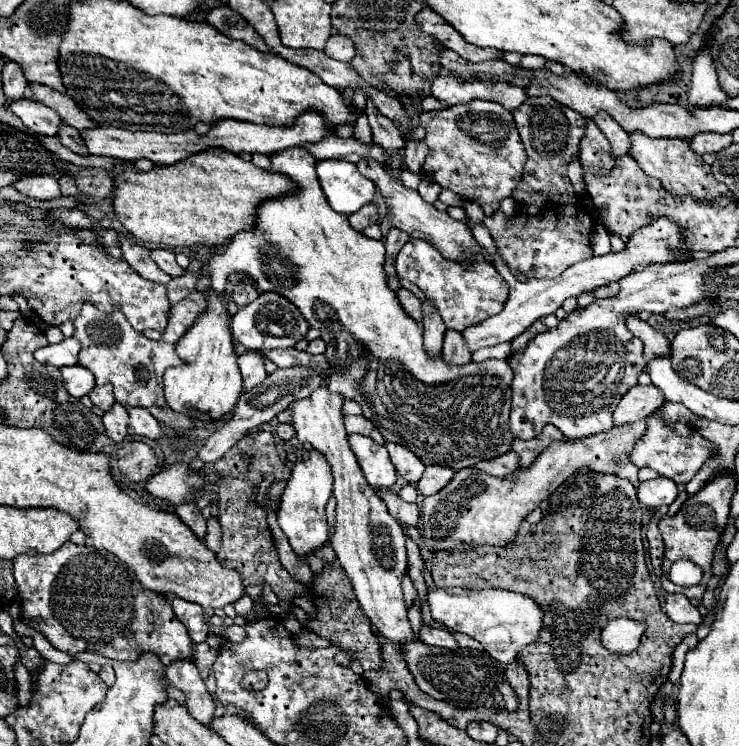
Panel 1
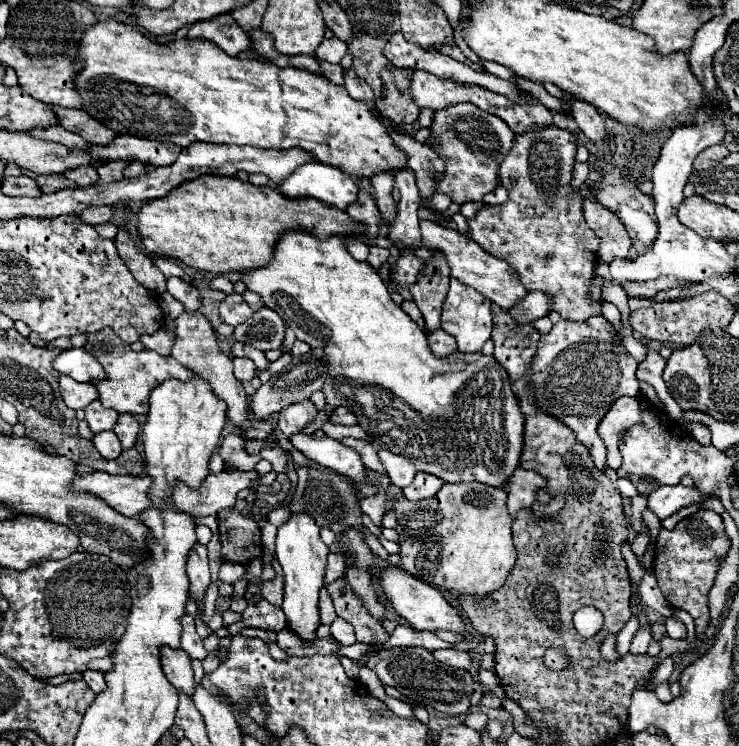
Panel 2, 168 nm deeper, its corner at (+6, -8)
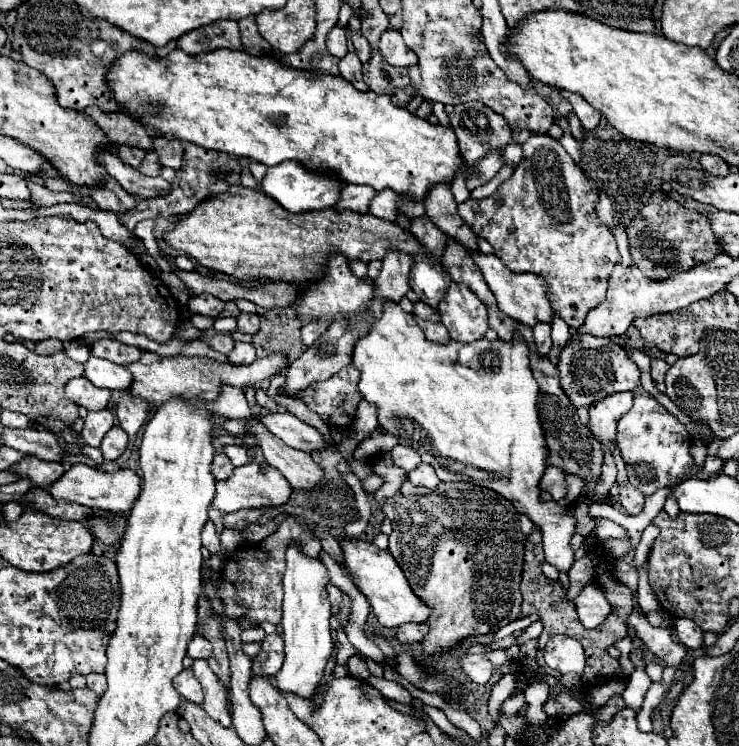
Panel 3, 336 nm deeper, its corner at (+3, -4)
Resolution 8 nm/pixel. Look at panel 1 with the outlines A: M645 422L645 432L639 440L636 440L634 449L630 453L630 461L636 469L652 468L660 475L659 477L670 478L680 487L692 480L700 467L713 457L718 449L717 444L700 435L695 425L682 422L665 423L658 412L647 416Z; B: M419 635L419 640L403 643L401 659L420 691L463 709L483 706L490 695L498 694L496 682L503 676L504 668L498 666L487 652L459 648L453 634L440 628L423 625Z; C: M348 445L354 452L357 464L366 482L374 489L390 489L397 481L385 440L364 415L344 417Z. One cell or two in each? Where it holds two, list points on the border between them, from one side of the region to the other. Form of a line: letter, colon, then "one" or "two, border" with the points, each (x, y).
A: one
B: two, border (419, 639), (430, 645), (446, 647), (449, 650), (458, 647)
C: two, border (348, 434), (352, 432), (362, 433), (368, 435), (377, 443), (384, 445)

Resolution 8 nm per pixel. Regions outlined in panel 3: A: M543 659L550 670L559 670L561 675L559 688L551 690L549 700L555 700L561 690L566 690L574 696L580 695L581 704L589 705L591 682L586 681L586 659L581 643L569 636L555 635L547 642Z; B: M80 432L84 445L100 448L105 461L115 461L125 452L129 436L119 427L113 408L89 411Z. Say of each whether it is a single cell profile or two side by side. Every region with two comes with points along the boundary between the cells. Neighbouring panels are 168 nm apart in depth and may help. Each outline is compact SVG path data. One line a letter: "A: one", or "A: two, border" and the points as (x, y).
A: one
B: two, border (116, 424), (104, 435), (100, 447)

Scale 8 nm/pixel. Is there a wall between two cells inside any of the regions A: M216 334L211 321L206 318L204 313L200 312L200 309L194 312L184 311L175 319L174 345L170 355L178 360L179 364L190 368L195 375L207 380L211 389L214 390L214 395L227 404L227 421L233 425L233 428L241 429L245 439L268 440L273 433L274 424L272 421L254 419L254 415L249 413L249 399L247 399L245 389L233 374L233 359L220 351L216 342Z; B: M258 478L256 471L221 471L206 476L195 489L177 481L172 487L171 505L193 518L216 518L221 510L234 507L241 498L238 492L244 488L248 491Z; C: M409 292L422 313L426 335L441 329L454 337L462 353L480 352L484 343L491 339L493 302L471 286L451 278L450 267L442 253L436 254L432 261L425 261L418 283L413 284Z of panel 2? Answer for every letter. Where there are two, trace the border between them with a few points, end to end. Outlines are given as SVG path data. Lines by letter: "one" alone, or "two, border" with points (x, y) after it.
A: one
B: one
C: two, border (451, 278), (441, 306), (441, 328)

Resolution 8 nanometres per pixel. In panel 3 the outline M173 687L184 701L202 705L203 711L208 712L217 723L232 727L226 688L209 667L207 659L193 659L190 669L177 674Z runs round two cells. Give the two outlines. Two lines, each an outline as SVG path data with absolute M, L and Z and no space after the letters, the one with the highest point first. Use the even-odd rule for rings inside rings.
M193 659L190 669L203 689L203 711L208 712L217 723L232 727L231 712L227 707L226 688L209 667L207 659Z
M184 669L180 674L177 674L177 677L173 680L173 687L179 692L184 701L194 702L197 705L203 704L203 689L201 684L195 679L191 669Z

